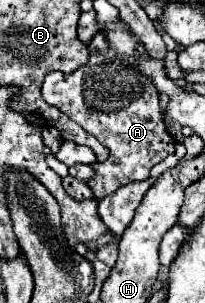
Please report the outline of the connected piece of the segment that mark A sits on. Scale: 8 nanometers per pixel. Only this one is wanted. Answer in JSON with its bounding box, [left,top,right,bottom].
[42,32,174,200]

